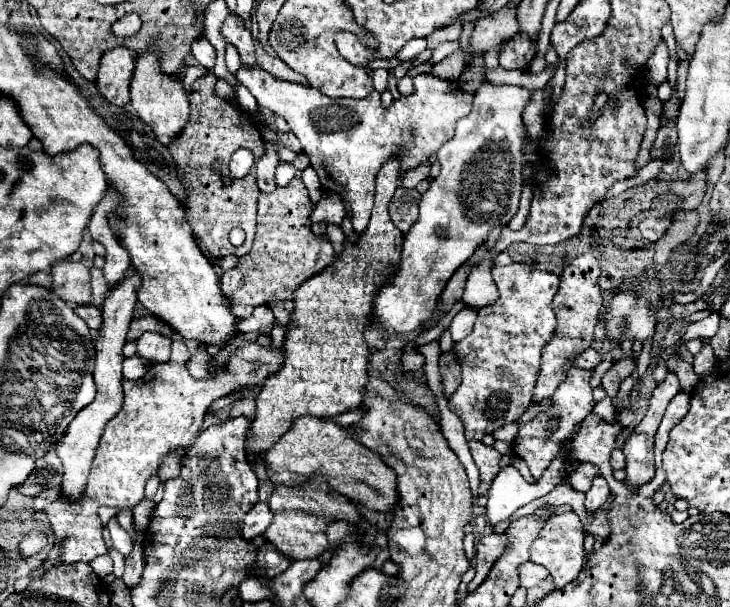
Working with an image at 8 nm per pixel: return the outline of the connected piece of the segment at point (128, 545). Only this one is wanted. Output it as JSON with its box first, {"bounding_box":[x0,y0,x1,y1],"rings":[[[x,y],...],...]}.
{"bounding_box":[108,518,134,558],"rings":[[[112,518],[108,522],[108,530],[110,530],[110,536],[112,536],[112,548],[118,550],[124,558],[128,558],[130,552],[132,552],[132,548],[134,548],[132,538],[128,536],[128,532],[120,528],[120,524],[116,522],[116,518]]]}

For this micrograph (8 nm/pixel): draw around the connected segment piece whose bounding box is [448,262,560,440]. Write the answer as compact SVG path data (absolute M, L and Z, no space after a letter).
M514 262L510 266L494 266L492 276L500 298L492 306L486 306L478 312L472 334L454 346L454 352L458 354L462 366L462 382L448 400L448 406L464 422L466 440L482 440L496 428L508 422L516 422L526 412L526 408L532 404L532 390L540 372L540 350L556 330L556 316L550 306L560 284L560 278L556 274Z

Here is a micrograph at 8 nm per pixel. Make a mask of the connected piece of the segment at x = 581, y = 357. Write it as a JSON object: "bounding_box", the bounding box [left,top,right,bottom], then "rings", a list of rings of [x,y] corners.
{"bounding_box":[572,350,600,368],"rings":[[[584,350],[582,354],[578,354],[578,358],[572,362],[572,366],[576,368],[594,368],[600,362],[600,356],[596,350]]]}

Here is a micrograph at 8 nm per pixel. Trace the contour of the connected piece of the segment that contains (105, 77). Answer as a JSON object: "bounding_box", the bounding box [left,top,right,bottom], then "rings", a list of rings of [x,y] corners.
{"bounding_box":[96,46,134,106],"rings":[[[116,46],[102,54],[96,86],[100,94],[116,106],[130,102],[130,78],[134,72],[134,56],[126,46]]]}

